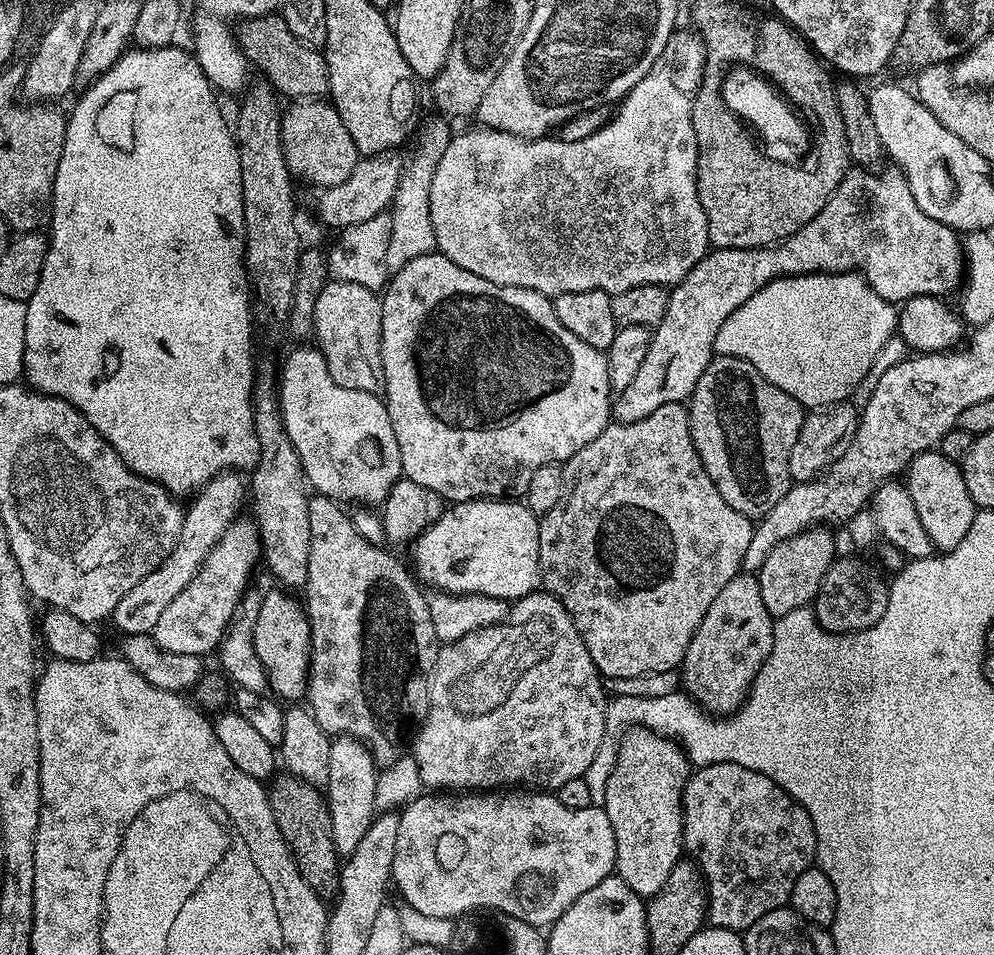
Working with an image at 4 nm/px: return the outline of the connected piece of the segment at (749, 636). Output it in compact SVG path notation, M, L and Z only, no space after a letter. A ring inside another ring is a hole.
M752 574L730 578L718 598L706 610L702 626L694 630L679 669L683 691L705 712L727 718L740 709L758 670L774 646L774 617L762 602L759 579Z

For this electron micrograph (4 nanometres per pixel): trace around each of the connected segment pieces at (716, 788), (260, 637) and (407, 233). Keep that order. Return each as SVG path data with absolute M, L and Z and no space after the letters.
M734 762L696 768L684 787L683 851L696 861L708 886L707 923L743 933L762 914L791 901L794 882L816 858L810 814L782 786Z
M284 590L264 592L258 622L252 631L254 654L268 675L268 687L281 701L300 702L308 690L308 663L312 660L312 631L305 605Z
M436 118L428 128L428 137L420 144L416 157L403 165L398 190L394 194L390 205L392 225L390 226L390 250L386 250L386 267L389 273L397 272L406 262L418 258L422 254L436 248L434 238L434 222L430 222L430 181L434 179L434 170L438 166L438 158L446 150L449 140L452 139L453 129L448 129L449 121Z

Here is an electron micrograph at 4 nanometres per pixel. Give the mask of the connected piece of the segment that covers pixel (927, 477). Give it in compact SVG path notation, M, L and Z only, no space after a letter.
M939 450L923 452L908 464L907 476L907 490L914 498L914 506L918 510L918 518L922 518L922 526L926 526L926 534L930 534L933 549L941 553L952 551L962 538L966 538L966 530L970 530L978 511L970 498L970 490L966 490L961 465L943 456Z

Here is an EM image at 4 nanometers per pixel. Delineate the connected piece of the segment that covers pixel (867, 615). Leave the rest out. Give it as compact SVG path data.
M852 556L832 561L814 601L816 620L827 632L861 632L874 626L874 622L886 614L889 581L883 580L879 576L881 573L873 568L866 561L855 560Z

